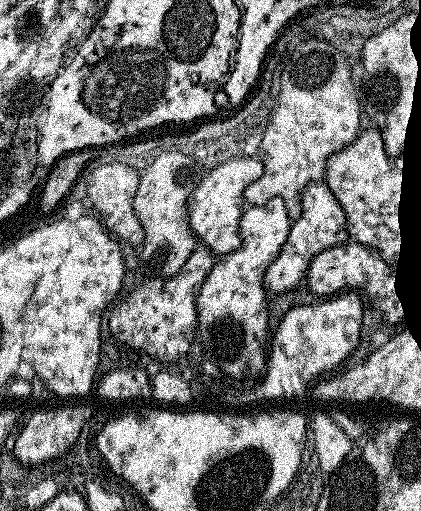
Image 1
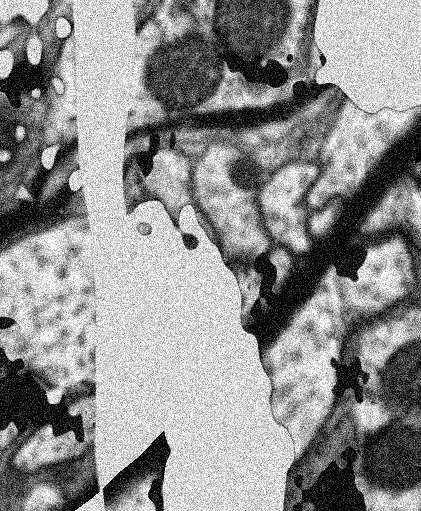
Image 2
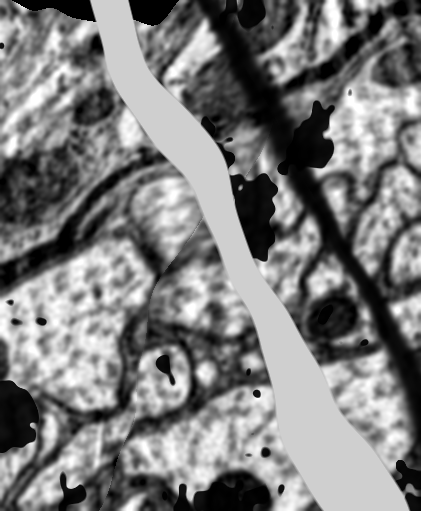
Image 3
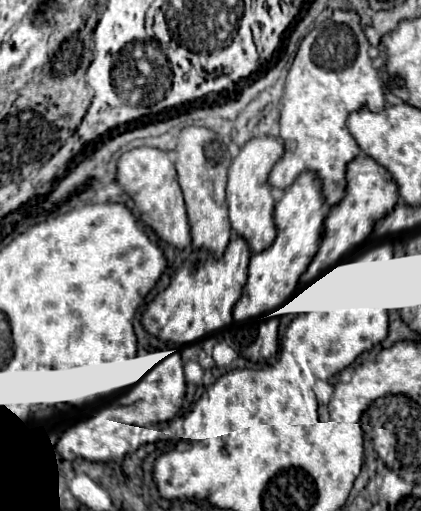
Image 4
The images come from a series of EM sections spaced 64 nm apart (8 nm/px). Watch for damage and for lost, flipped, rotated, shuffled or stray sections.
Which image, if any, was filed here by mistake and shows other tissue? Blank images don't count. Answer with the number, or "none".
none

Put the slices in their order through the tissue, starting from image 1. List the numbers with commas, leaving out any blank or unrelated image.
1, 2, 3, 4

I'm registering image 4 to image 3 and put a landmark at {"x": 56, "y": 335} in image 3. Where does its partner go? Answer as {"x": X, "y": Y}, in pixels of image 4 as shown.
{"x": 57, "y": 303}

